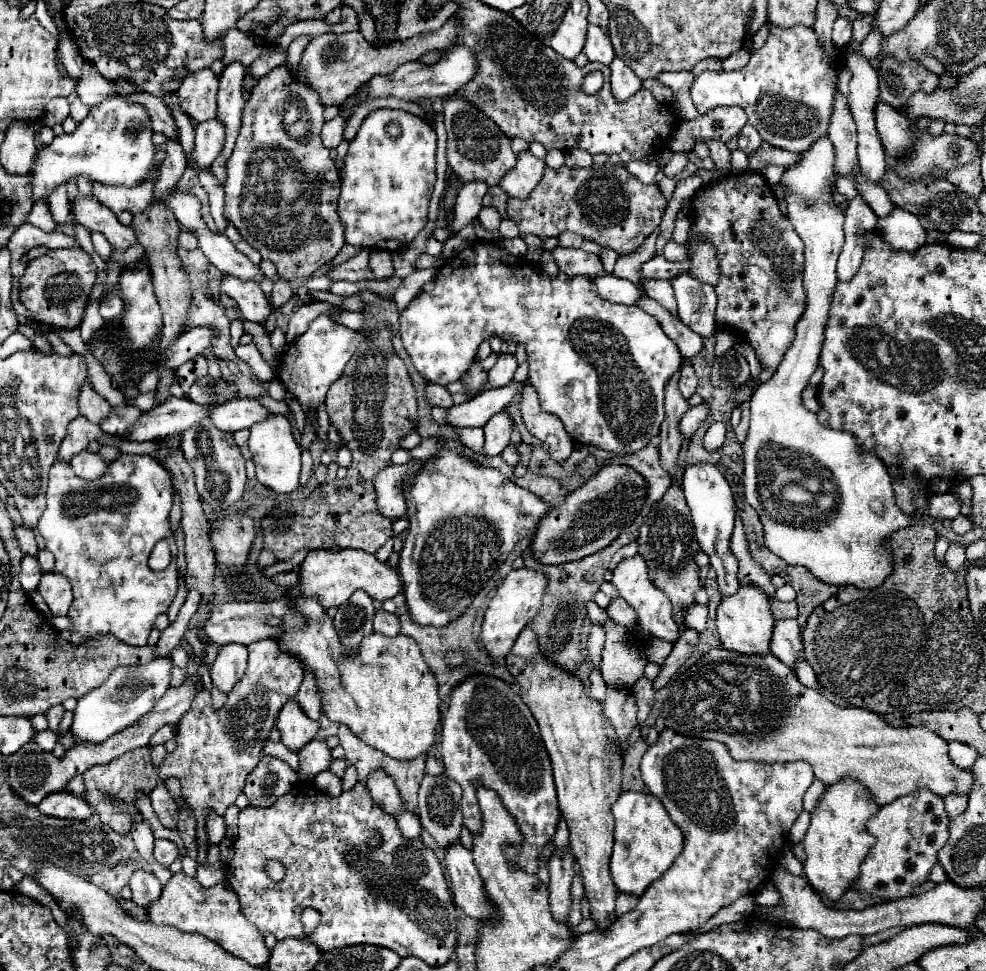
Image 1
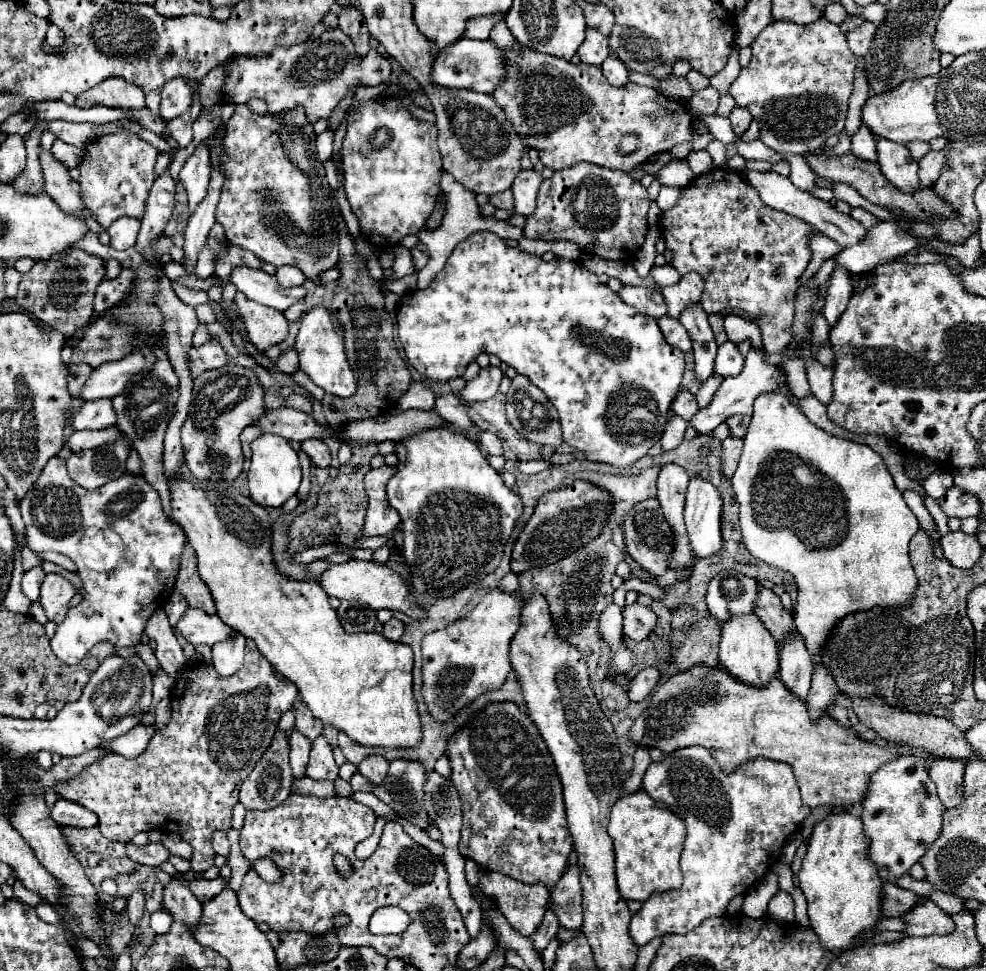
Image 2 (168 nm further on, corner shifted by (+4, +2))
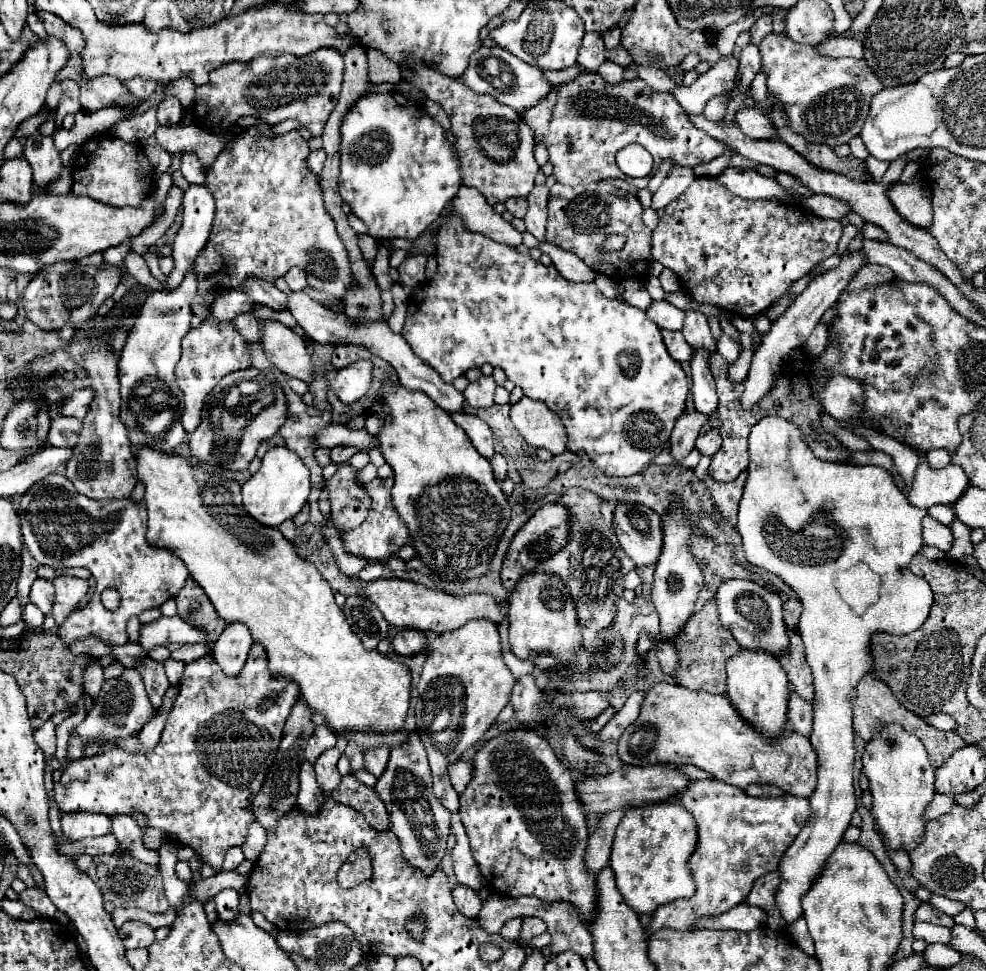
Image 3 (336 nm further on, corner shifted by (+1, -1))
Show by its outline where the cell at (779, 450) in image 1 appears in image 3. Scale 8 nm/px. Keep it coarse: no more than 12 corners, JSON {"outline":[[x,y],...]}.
{"outline":[[764,417],[736,529],[804,607],[810,821],[786,923],[856,809],[852,699],[876,631],[908,635],[928,511],[884,467],[814,457]]}

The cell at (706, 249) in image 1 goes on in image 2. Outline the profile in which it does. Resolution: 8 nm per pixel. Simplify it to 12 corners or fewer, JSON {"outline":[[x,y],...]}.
{"outline":[[685,274],[679,284],[661,288],[669,316],[679,318],[701,300],[703,280]]}

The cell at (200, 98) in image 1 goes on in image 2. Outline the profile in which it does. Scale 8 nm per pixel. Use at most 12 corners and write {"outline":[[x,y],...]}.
{"outline":[[185,78],[161,90],[161,118],[173,120],[189,110],[193,92]]}

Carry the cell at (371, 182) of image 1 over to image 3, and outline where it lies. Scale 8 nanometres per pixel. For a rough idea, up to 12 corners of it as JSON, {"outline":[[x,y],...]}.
{"outline":[[398,91],[342,121],[338,189],[374,239],[416,239],[462,179]]}

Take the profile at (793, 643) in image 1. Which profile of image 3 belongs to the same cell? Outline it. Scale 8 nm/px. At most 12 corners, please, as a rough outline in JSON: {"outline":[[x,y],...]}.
{"outline":[[798,693],[788,701],[788,721],[794,731],[808,737],[812,705]]}

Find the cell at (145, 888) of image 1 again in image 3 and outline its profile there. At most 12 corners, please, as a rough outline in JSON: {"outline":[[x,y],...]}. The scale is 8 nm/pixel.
{"outline":[[144,921],[118,929],[126,949],[150,947],[154,929]]}

